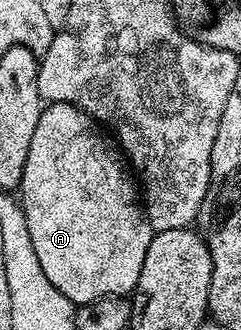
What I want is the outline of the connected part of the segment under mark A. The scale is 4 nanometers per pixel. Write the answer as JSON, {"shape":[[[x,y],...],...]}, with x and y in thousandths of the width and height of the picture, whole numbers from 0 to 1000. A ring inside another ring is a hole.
{"shape":[[[220,309],[183,318],[170,364],[154,364],[154,388],[137,397],[137,436],[120,436],[120,473],[104,485],[95,561],[87,567],[87,621],[104,642],[104,667],[120,679],[120,718],[137,724],[137,764],[154,764],[154,788],[170,800],[170,824],[203,836],[203,861],[315,921],[357,921],[444,903],[461,894],[527,897],[548,888],[585,836],[585,800],[602,800],[602,764],[618,752],[635,700],[585,621],[585,576],[519,488],[519,470],[485,439],[481,421],[378,348],[328,330],[303,309]]]}

